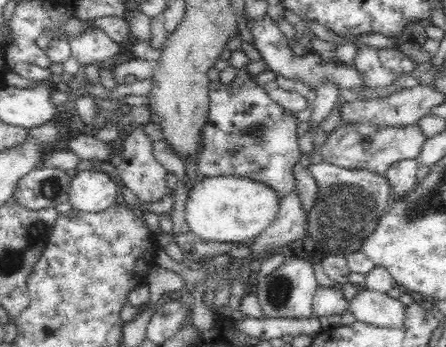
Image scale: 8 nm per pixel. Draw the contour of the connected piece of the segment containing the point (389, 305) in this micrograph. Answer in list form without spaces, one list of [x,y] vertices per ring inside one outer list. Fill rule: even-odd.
[[[359,291],[358,295],[349,301],[348,310],[358,321],[370,323],[378,327],[404,327],[408,307],[393,299],[387,293],[380,291]]]

